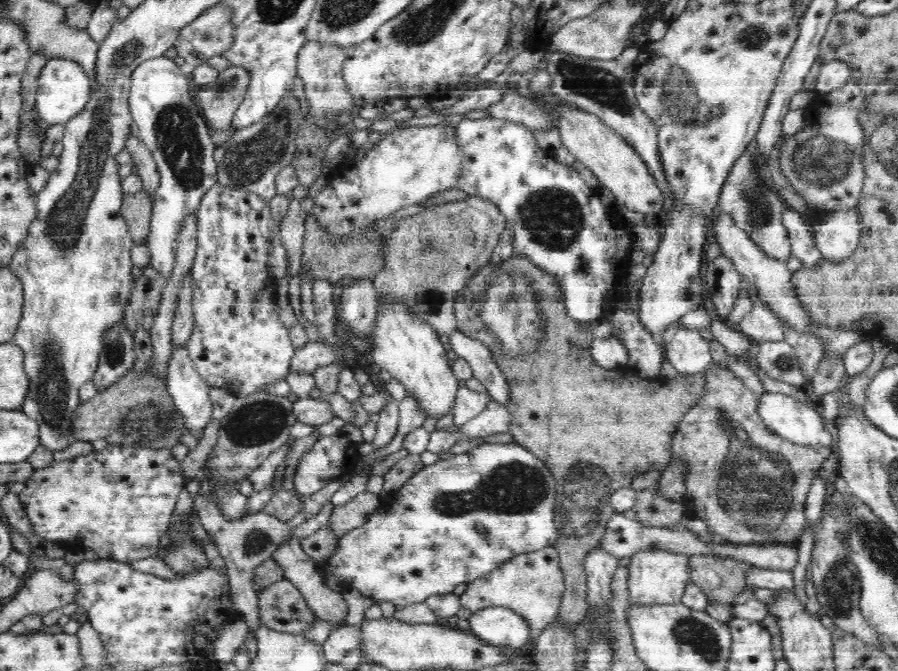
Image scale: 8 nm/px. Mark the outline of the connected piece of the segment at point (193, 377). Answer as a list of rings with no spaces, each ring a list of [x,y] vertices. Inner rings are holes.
[[[172,345],[167,366],[166,387],[170,398],[169,404],[173,406],[173,410],[176,410],[177,414],[180,414],[185,430],[190,430],[200,440],[203,429],[210,423],[213,404],[209,397],[210,386],[197,374],[186,345],[180,345],[179,347]]]

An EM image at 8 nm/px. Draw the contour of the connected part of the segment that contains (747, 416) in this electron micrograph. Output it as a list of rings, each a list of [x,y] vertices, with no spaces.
[[[711,363],[708,369],[704,371],[705,388],[701,394],[700,400],[697,401],[692,408],[689,408],[682,417],[679,427],[676,428],[674,439],[671,444],[671,460],[685,460],[685,470],[687,473],[683,474],[683,481],[685,482],[686,492],[680,499],[685,506],[686,517],[688,519],[700,519],[706,522],[708,530],[712,531],[717,538],[722,538],[730,544],[738,545],[796,545],[803,534],[808,521],[805,518],[804,506],[806,504],[806,496],[814,482],[814,476],[820,470],[822,462],[831,455],[831,447],[808,448],[804,446],[795,446],[782,439],[776,432],[770,430],[767,425],[763,423],[763,419],[759,415],[759,396],[750,390],[735,373],[726,366]]]

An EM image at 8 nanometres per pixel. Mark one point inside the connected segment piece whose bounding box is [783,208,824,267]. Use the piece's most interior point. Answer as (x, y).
(803, 245)

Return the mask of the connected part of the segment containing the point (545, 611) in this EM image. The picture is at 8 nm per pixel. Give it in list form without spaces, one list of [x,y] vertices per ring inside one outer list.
[[[554,548],[528,552],[508,560],[502,567],[474,580],[461,591],[459,598],[462,607],[469,608],[472,614],[488,607],[504,607],[516,611],[529,628],[528,646],[537,646],[542,632],[551,626],[561,606],[565,592],[565,579],[560,567],[560,556]]]

